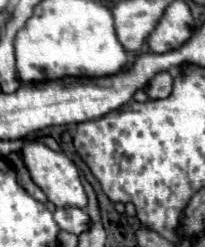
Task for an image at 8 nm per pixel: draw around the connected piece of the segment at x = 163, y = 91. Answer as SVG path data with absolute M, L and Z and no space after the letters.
M168 71L154 75L152 81L148 81L146 85L146 93L150 99L164 99L170 95L170 91L172 91L172 77Z

